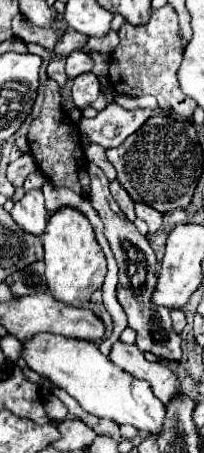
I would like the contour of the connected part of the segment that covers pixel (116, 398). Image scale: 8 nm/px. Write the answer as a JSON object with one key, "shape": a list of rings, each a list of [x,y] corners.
{"shape":[[[37,334],[29,342],[23,342],[21,356],[31,370],[47,376],[55,386],[71,394],[85,412],[97,418],[115,420],[117,424],[133,424],[147,436],[159,436],[161,428],[165,428],[167,406],[153,396],[149,384],[117,368],[93,342],[57,334]]]}

